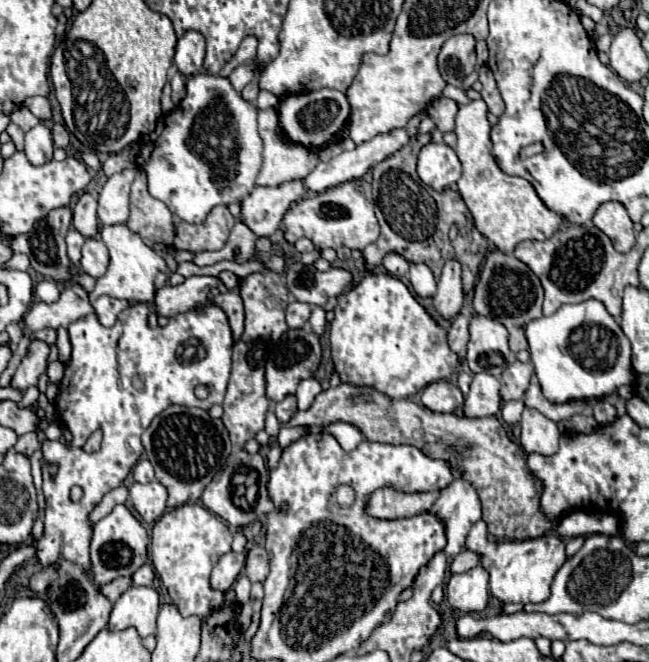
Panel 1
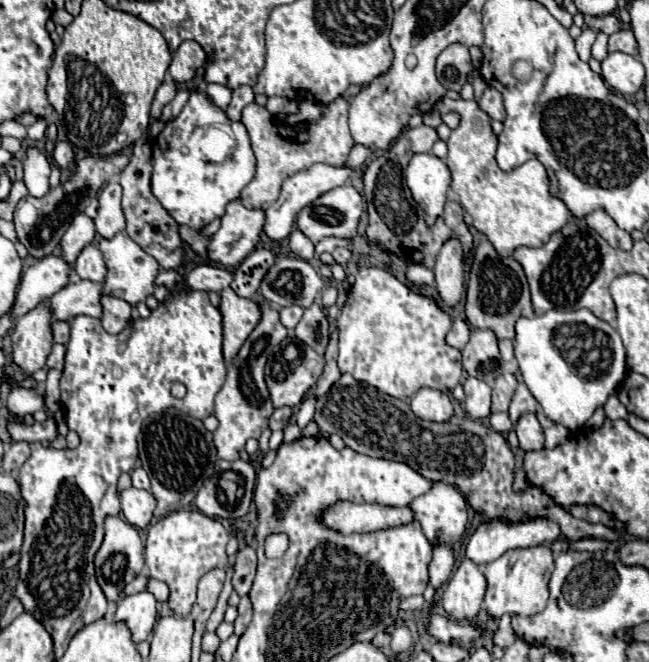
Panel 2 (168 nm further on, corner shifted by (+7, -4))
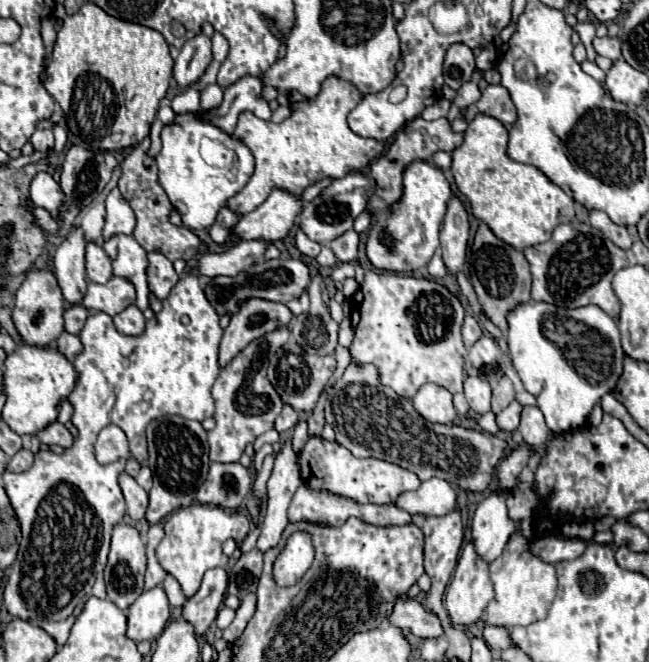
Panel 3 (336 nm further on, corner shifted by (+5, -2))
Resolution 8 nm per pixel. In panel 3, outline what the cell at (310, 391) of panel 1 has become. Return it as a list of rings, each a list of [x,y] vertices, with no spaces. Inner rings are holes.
[[[287,438],[281,452],[275,458],[275,466],[267,482],[267,492],[269,492],[267,510],[261,526],[261,536],[257,540],[257,548],[261,552],[277,546],[277,542],[281,540],[281,534],[289,524],[289,518],[287,518],[289,504],[293,500],[295,490],[301,484],[303,482],[297,466],[297,454],[291,446],[291,438]]]

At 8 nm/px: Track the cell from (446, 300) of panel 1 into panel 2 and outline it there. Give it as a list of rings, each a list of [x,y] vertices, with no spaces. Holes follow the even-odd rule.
[[[455,236],[447,240],[435,262],[435,282],[447,306],[455,306],[463,294],[463,248]]]

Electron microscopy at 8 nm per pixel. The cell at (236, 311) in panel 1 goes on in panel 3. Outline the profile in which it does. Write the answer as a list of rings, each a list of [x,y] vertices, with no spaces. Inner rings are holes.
[[[249,298],[241,302],[239,310],[231,314],[231,322],[225,328],[219,346],[219,364],[227,366],[233,356],[237,356],[249,342],[261,338],[263,334],[287,326],[293,314],[281,302],[269,302],[261,298]]]

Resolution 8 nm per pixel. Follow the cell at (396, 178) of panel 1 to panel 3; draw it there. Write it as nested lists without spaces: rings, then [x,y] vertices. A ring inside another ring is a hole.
[[[417,116],[413,122],[407,122],[405,128],[397,132],[397,136],[395,136],[393,144],[389,146],[389,150],[383,156],[379,156],[377,160],[371,162],[369,172],[371,172],[373,180],[377,182],[377,188],[375,188],[373,196],[369,198],[367,210],[371,214],[377,214],[377,212],[387,212],[389,214],[391,206],[397,204],[401,200],[401,196],[403,196],[403,172],[405,172],[405,168],[413,160],[425,160],[427,158],[425,154],[435,154],[437,150],[453,152],[461,142],[463,142],[463,134],[455,134],[445,118],[427,122],[421,116]]]

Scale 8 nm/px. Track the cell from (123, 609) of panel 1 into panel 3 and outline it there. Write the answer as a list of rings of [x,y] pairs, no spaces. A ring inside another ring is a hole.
[[[161,586],[145,590],[127,610],[127,636],[135,642],[153,640],[169,620],[169,602]]]

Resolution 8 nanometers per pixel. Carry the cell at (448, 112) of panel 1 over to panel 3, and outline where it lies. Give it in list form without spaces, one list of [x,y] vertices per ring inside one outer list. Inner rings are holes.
[[[501,84],[487,86],[481,92],[481,98],[467,108],[463,118],[465,118],[465,122],[471,122],[477,114],[489,114],[489,116],[497,118],[503,124],[513,124],[515,118],[517,118],[511,96]]]

